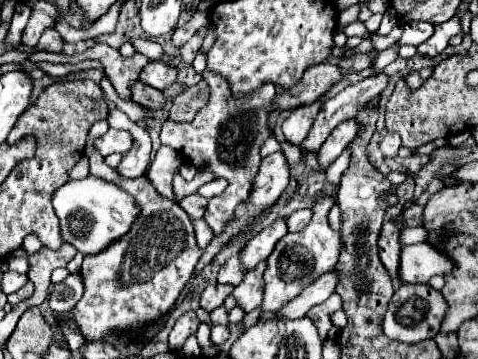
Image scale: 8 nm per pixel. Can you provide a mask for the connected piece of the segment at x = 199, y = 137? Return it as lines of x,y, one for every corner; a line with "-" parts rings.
212,70
202,72
204,80
210,84
210,100
208,104
196,114
192,122
172,122
166,120
162,124
160,140
166,146
178,148
186,162
206,168
216,174
216,178
226,178
230,184
226,192
218,198
208,202
204,212
204,220
210,224
214,234
220,234
226,224
230,222
234,208
248,198
252,180
260,166
260,144
268,140
272,134
266,126
270,116
270,106
276,96
276,86
264,84
256,94
246,94
244,98
232,98
232,90
228,90
228,82
220,78
220,74
212,74

